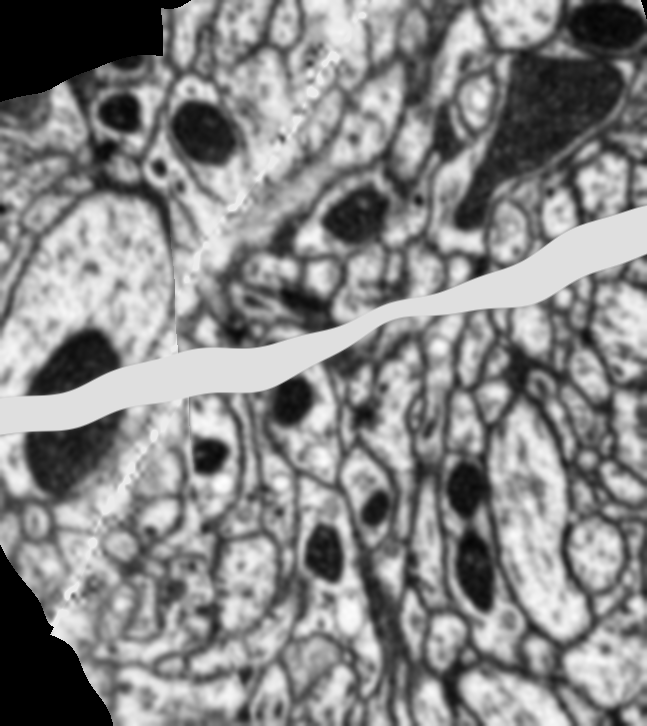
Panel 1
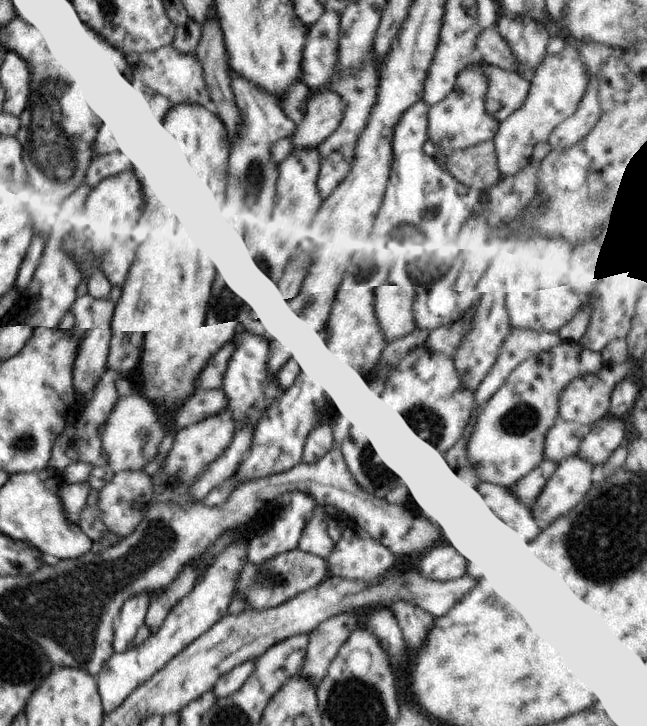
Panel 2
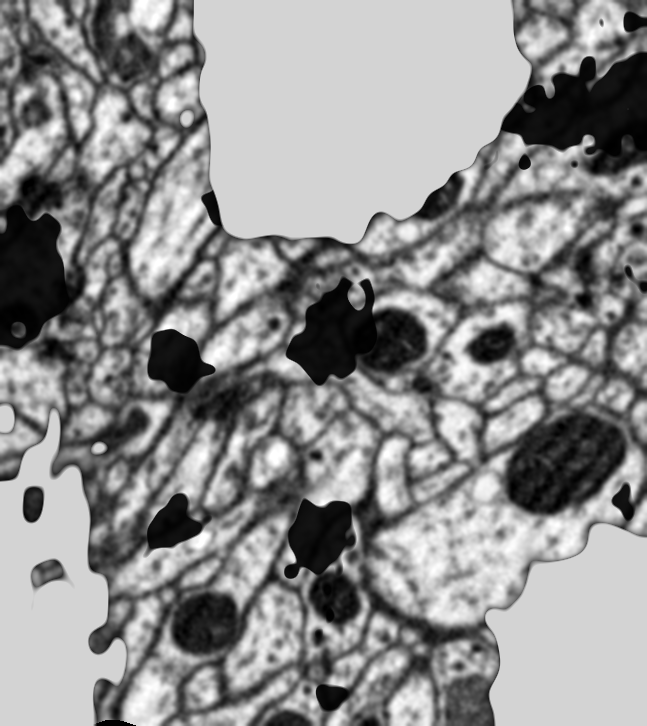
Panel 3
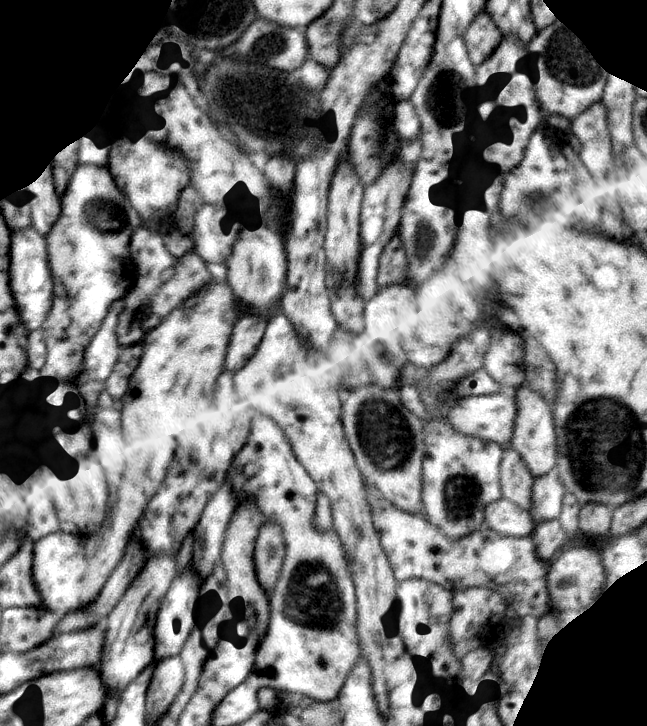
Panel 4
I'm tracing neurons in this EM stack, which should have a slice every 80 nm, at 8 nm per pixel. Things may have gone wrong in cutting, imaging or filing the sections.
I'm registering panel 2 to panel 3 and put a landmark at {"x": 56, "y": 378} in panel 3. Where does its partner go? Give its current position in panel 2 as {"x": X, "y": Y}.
{"x": 65, "y": 500}

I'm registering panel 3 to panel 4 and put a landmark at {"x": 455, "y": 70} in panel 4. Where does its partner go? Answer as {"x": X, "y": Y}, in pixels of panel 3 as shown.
{"x": 194, "y": 649}

